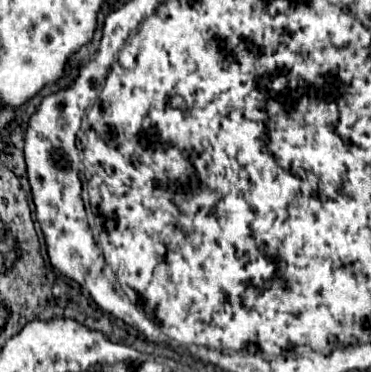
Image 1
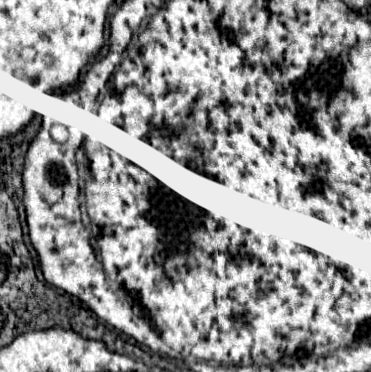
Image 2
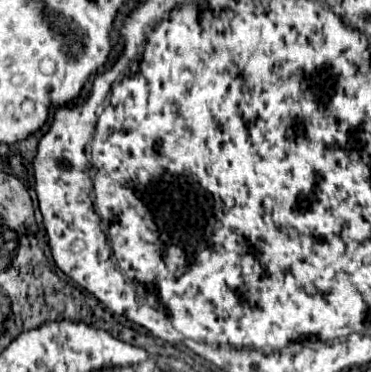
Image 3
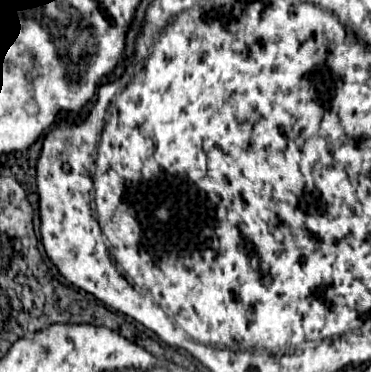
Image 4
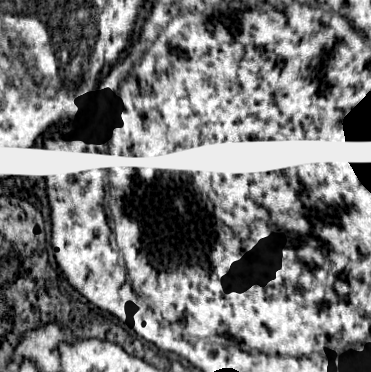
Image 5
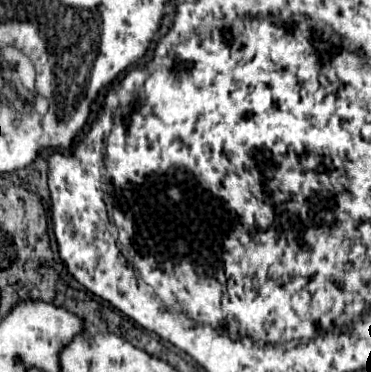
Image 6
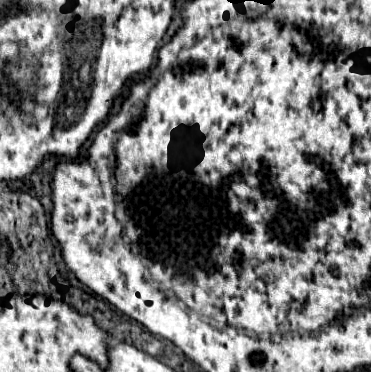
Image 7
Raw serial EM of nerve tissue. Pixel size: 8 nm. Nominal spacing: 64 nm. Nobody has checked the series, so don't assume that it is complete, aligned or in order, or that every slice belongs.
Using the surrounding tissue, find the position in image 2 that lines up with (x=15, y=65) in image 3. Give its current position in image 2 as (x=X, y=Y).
(x=16, y=59)

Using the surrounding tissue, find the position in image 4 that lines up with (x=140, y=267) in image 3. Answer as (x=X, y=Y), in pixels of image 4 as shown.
(x=137, y=269)

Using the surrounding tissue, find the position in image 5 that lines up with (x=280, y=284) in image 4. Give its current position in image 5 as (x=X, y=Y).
(x=283, y=294)

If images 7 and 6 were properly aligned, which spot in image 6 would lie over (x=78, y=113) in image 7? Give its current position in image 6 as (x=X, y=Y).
(x=74, y=113)

